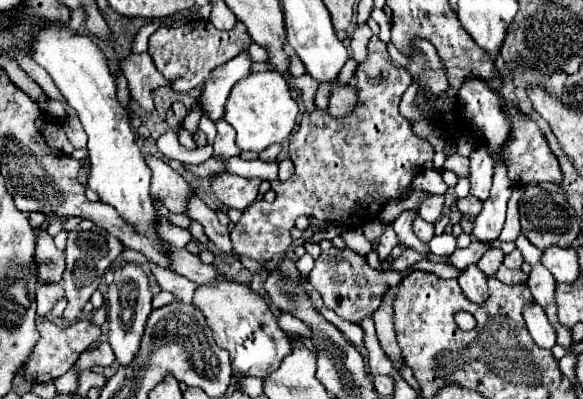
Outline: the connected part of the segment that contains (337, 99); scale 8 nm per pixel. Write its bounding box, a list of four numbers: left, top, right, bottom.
[329,85,357,119]

